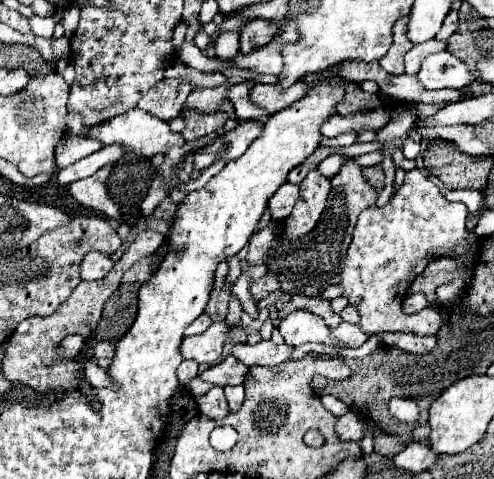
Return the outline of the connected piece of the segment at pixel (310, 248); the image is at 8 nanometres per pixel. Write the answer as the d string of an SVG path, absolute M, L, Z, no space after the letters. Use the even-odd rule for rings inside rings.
M346 157L342 169L330 181L332 181L332 191L328 195L326 209L318 225L304 239L298 239L298 241L282 239L276 221L270 221L268 227L264 227L260 233L250 237L246 261L268 265L274 273L280 275L282 289L288 291L290 295L302 293L306 297L316 297L318 291L324 289L324 285L338 283L342 259L346 257L348 245L352 241L352 229L356 225L356 219L360 211L376 203L378 191L376 187L372 187L368 179L364 179L362 167L356 165L354 157Z

